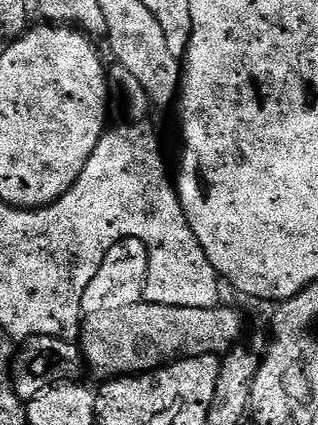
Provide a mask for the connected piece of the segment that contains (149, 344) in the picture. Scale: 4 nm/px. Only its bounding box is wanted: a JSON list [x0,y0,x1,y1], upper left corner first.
[77,238,243,379]

